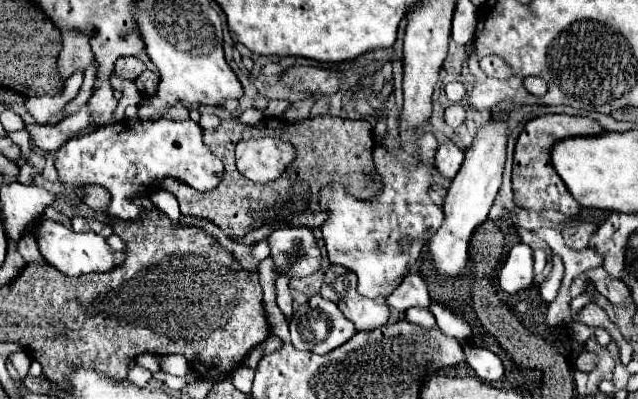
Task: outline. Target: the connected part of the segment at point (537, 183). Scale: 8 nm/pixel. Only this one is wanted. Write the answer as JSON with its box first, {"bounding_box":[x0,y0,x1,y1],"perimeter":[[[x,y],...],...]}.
{"bounding_box":[512,115,606,215],"perimeter":[[[540,115],[532,121],[528,121],[516,141],[516,151],[514,151],[514,173],[512,173],[512,183],[514,183],[514,201],[522,209],[532,209],[532,211],[544,211],[548,207],[554,207],[562,211],[564,215],[574,215],[580,211],[580,205],[570,191],[566,189],[564,181],[558,177],[550,153],[552,147],[558,141],[570,139],[570,137],[596,137],[602,135],[606,127],[602,127],[598,121],[590,117],[572,117],[572,115]]]}

